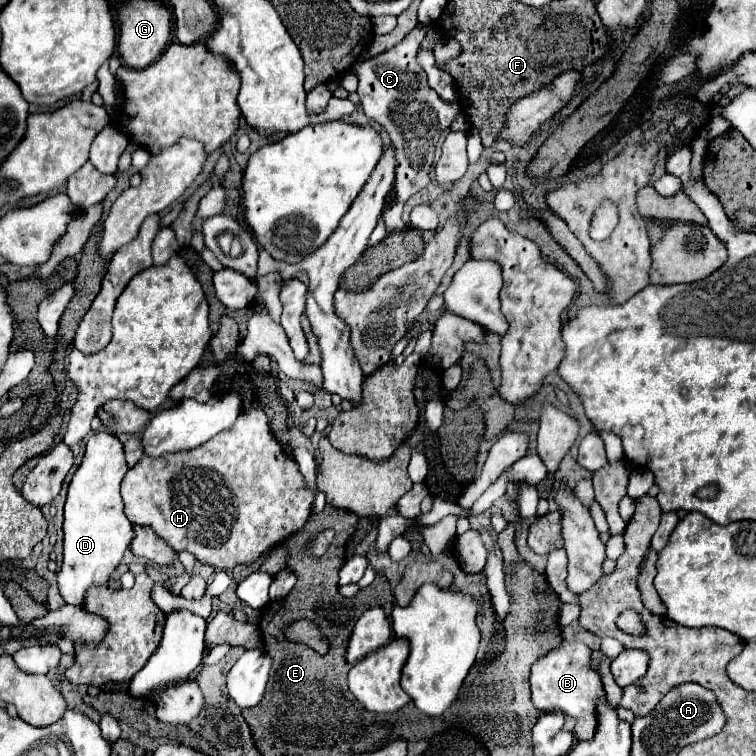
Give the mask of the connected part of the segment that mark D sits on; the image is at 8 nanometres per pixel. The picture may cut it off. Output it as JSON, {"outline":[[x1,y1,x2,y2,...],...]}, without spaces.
{"outline":[[97,431,89,437,83,463,69,483,65,501,65,551,61,571,57,573,57,583,63,599,69,605,83,605,89,587,109,585,113,573,125,557,125,551,131,545,131,539,135,537,135,523,127,519,121,497,121,479,127,469,123,443,119,437,107,431]]}

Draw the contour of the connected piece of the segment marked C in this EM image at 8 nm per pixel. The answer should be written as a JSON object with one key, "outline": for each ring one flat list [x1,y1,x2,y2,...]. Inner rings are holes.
{"outline":[[413,29,399,45,395,45,389,51,383,51,363,63,357,65,355,75,359,79,357,95,361,97,361,107,365,115,377,123,381,123,389,137,391,143,397,151,397,175,395,175,395,193,397,193,397,205,381,213,381,219,387,227,387,233,391,231,415,230,420,233,423,241,430,241,436,231,423,231,408,226,405,221,401,221,401,211,403,203,423,187,431,183,431,163,433,163,433,153,435,145,441,137,443,131,451,127,455,117,463,111,459,101,443,101,429,85,423,69,417,65,417,49,419,41,423,41,425,31]]}

